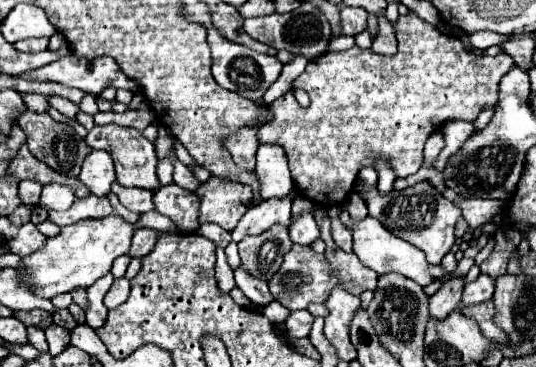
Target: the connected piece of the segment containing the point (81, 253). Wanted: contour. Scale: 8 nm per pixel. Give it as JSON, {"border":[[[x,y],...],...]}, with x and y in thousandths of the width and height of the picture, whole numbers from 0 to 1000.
{"border":[[[203,586],[196,597],[166,597],[118,619],[103,646],[91,646],[88,662],[65,689],[39,706],[32,738],[35,760],[62,787],[76,815],[99,815],[114,798],[132,798],[136,787],[162,787],[181,760],[207,738],[207,717],[233,695],[244,673],[248,613],[233,608],[226,591]]]}

